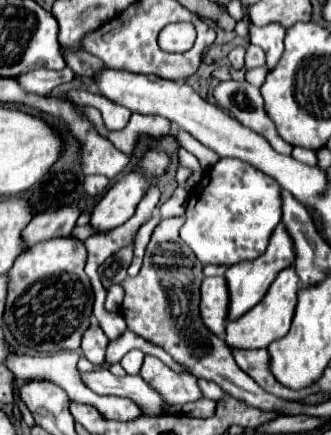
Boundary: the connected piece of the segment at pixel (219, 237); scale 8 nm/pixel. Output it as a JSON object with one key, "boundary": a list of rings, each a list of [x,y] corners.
{"boundary":[[[221,159],[191,189],[181,239],[203,265],[235,265],[265,253],[271,233],[281,221],[281,185],[241,159]]]}

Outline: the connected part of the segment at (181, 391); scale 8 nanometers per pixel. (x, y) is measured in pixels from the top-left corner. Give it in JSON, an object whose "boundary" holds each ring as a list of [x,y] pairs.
{"boundary":[[[145,355],[139,375],[169,405],[183,405],[183,403],[197,401],[203,397],[197,385],[197,379],[193,375],[177,373],[153,355]]]}

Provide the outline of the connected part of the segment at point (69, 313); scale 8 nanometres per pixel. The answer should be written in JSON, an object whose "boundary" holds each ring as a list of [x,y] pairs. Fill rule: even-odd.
{"boundary":[[[71,235],[37,243],[17,257],[17,263],[9,271],[11,281],[9,281],[9,295],[5,307],[5,325],[21,345],[31,347],[39,353],[79,349],[81,335],[91,325],[91,309],[93,309],[93,291],[91,291],[89,277],[85,273],[85,263],[87,263],[87,249],[83,241]]]}

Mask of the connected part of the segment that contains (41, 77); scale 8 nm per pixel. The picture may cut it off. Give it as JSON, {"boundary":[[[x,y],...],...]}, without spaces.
{"boundary":[[[65,67],[61,71],[35,69],[35,71],[29,71],[21,77],[17,77],[17,79],[25,87],[25,91],[33,91],[37,95],[49,95],[55,87],[73,81],[73,77],[75,77],[75,73],[69,67]]]}

